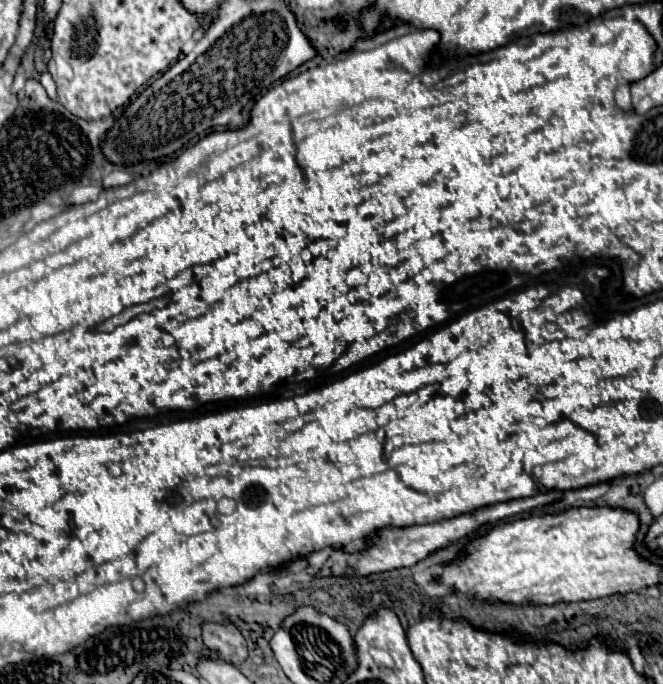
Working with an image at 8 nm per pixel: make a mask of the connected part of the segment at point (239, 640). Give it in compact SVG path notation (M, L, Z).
M205 622L201 626L201 632L203 632L205 646L209 650L215 650L225 660L239 664L247 658L247 642L235 624L231 624L231 622L227 622L227 624Z

